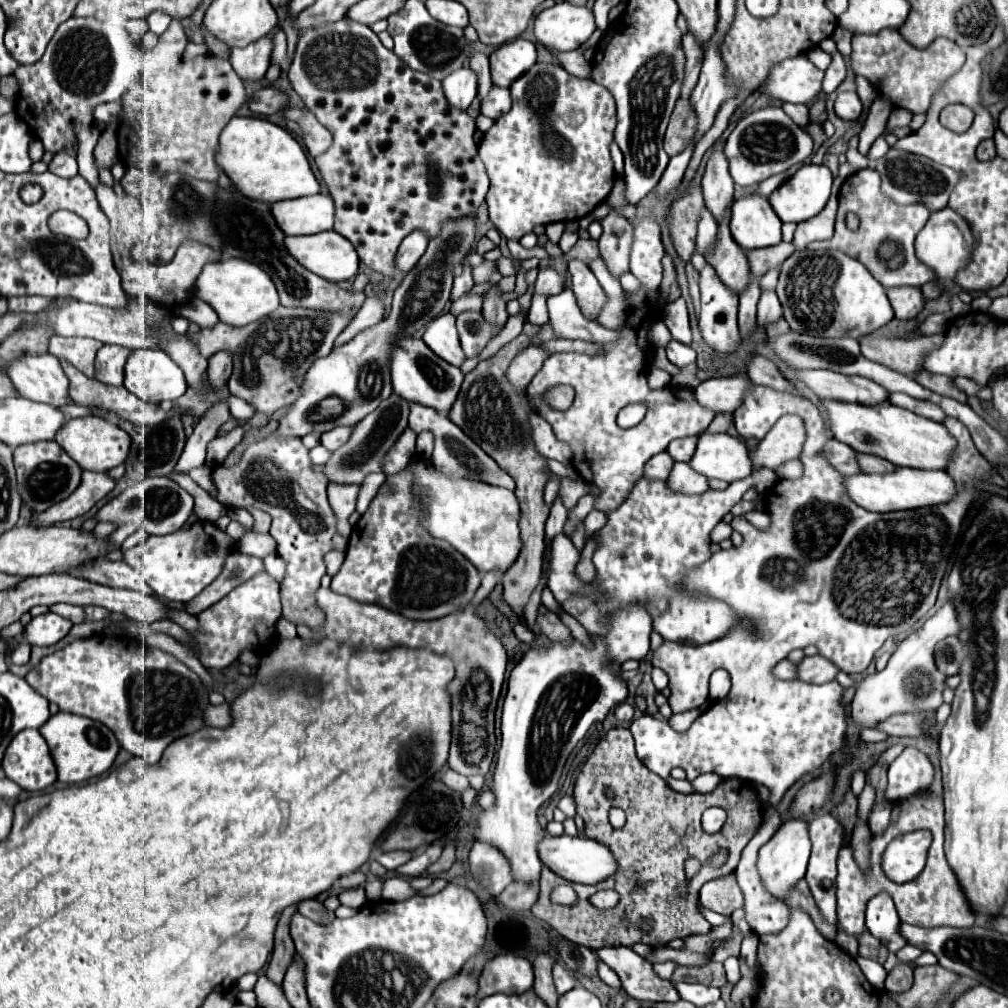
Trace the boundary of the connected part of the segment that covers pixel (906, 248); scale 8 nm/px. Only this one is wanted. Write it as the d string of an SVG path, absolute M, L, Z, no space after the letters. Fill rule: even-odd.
M861 169L855 175L847 177L839 191L839 211L835 221L835 235L829 241L813 241L807 249L839 249L845 255L861 261L873 277L885 287L911 285L921 287L933 279L933 273L927 265L923 265L915 257L913 241L917 233L929 219L929 211L923 205L895 205L881 193L881 177L875 169ZM853 211L859 215L861 225L857 231L849 231L845 227L845 213Z

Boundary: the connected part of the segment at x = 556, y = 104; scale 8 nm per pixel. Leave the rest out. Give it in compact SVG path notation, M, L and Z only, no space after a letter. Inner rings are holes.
M535 63L511 87L513 107L485 133L479 155L487 167L491 187L487 193L489 217L507 239L521 239L537 225L555 221L577 221L589 215L609 195L615 169L609 153L615 131L615 101L611 93L591 79L571 77L561 65Z

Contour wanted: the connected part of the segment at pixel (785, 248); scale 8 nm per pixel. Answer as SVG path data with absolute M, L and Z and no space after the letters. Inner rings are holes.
M781 241L779 245L773 247L763 247L763 249L751 249L747 251L747 259L749 259L749 267L751 273L755 277L765 275L769 269L779 267L787 257L791 257L795 253L795 245L793 243L785 243Z

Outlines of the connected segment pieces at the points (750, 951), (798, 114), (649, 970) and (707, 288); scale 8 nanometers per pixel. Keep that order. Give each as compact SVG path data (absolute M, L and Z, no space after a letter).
M749 933L749 935L743 939L743 947L741 947L741 957L743 957L753 969L757 969L757 965L755 965L757 943L759 943L759 937L755 937L755 933Z
M783 103L781 105L783 111L799 125L799 127L805 127L809 125L809 107L807 105L793 105L793 103Z
M603 947L597 949L597 957L619 975L623 989L631 997L639 1001L677 1001L673 983L659 979L651 963L641 959L631 947Z
M705 265L699 273L701 287L701 315L699 315L699 331L703 341L719 355L733 355L739 349L739 329L737 329L737 297L729 289L723 287L715 269Z

